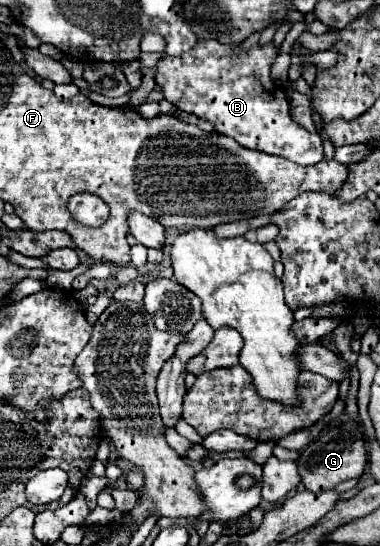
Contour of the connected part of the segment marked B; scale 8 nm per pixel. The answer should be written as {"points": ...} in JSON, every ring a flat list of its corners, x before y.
{"points":[[199,40,191,50,187,50,181,56,163,56,157,62,157,72,155,72,155,82,161,86,163,96,175,104,179,110,195,114,215,126,217,134,233,138,237,144,245,148,253,148,259,152,267,154,277,154,283,158,293,160,295,164,301,166,311,166,323,160,323,144,319,134,307,132,303,126,293,122,289,114,289,102,285,90,281,90,273,78,271,78,271,66,279,54,277,46,269,42,267,46,251,46,245,52,235,52,239,44,217,44,209,46,209,40]]}

